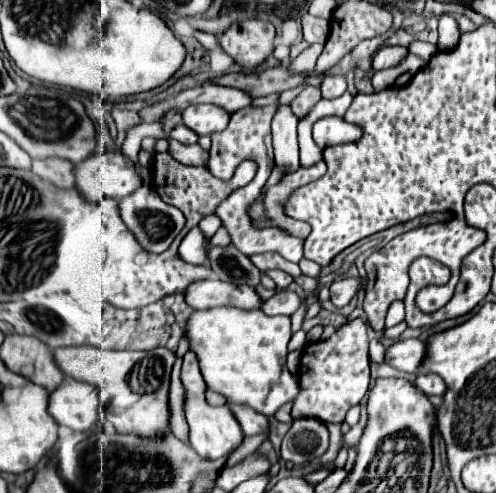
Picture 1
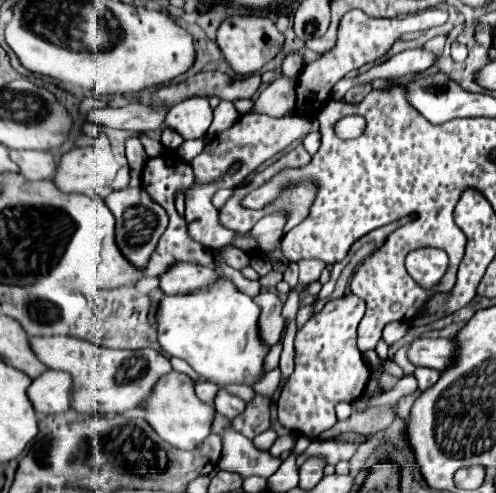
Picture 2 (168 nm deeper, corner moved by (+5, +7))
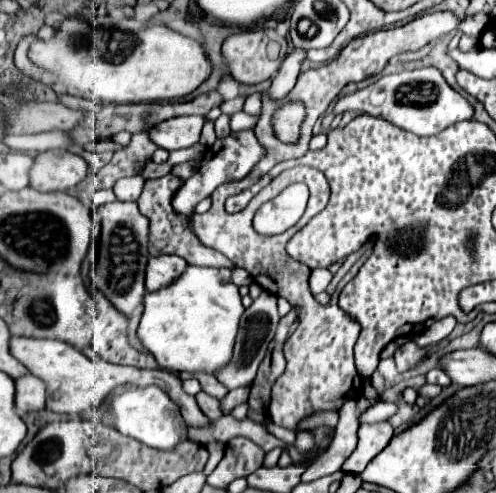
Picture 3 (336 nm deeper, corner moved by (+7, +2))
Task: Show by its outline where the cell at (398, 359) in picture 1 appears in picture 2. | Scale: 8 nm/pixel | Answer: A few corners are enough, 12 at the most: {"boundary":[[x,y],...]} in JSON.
{"boundary":[[416,338],[408,346],[414,366],[444,370],[456,346],[448,338]]}

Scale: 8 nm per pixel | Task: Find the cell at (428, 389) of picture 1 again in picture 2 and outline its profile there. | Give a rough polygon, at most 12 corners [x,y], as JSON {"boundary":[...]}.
{"boundary":[[416,368],[414,376],[420,390],[428,390],[440,378],[438,370]]}

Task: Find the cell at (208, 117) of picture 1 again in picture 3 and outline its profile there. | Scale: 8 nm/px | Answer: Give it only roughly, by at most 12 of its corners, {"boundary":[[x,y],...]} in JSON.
{"boundary":[[174,117],[148,131],[166,151],[198,143],[204,117]]}

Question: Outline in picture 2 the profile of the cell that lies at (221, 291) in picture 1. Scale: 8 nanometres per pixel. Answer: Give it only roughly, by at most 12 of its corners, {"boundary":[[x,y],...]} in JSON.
{"boundary":[[174,264],[160,276],[168,296],[212,286],[216,272],[198,264]]}

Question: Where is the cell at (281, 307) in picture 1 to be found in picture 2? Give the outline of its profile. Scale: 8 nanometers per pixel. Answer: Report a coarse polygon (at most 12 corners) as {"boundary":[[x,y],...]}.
{"boundary":[[262,292],[254,302],[262,308],[260,328],[266,344],[280,340],[282,300]]}

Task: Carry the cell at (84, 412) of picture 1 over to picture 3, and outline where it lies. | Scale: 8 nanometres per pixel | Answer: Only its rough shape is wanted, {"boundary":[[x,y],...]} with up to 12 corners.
{"boundary":[[30,373],[14,381],[16,411],[46,407],[44,381]]}

